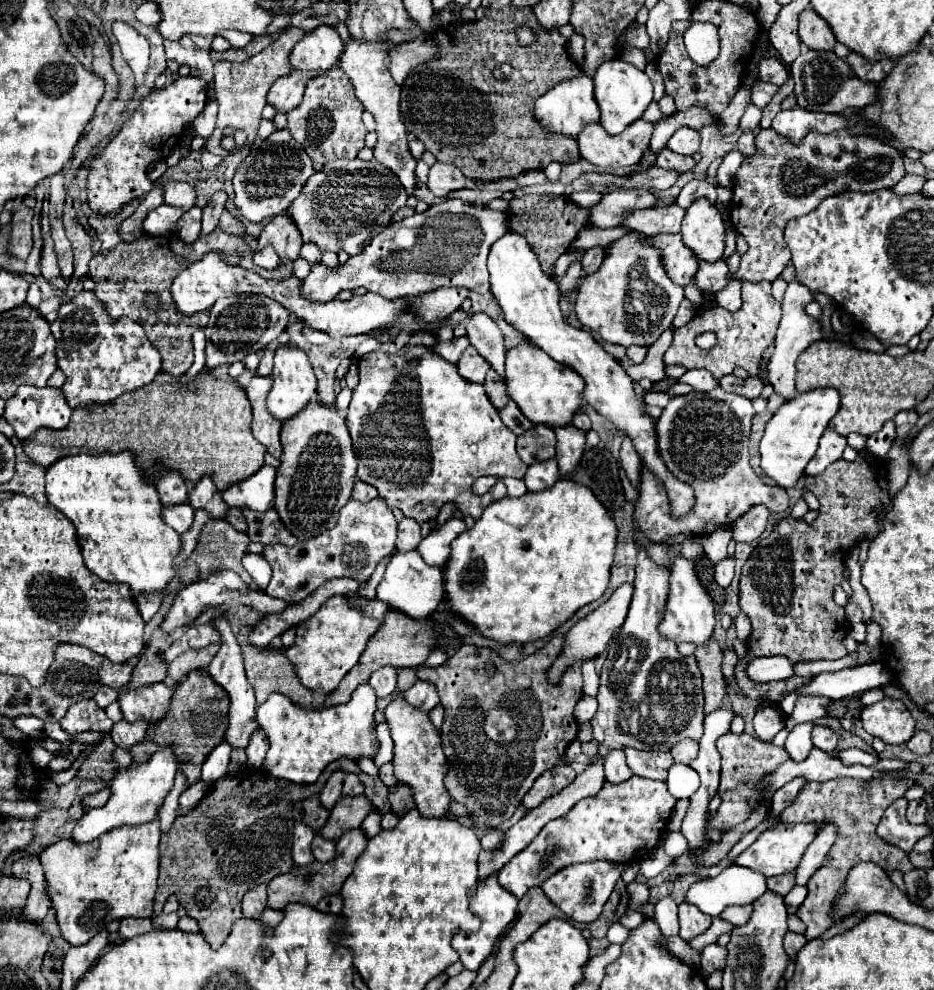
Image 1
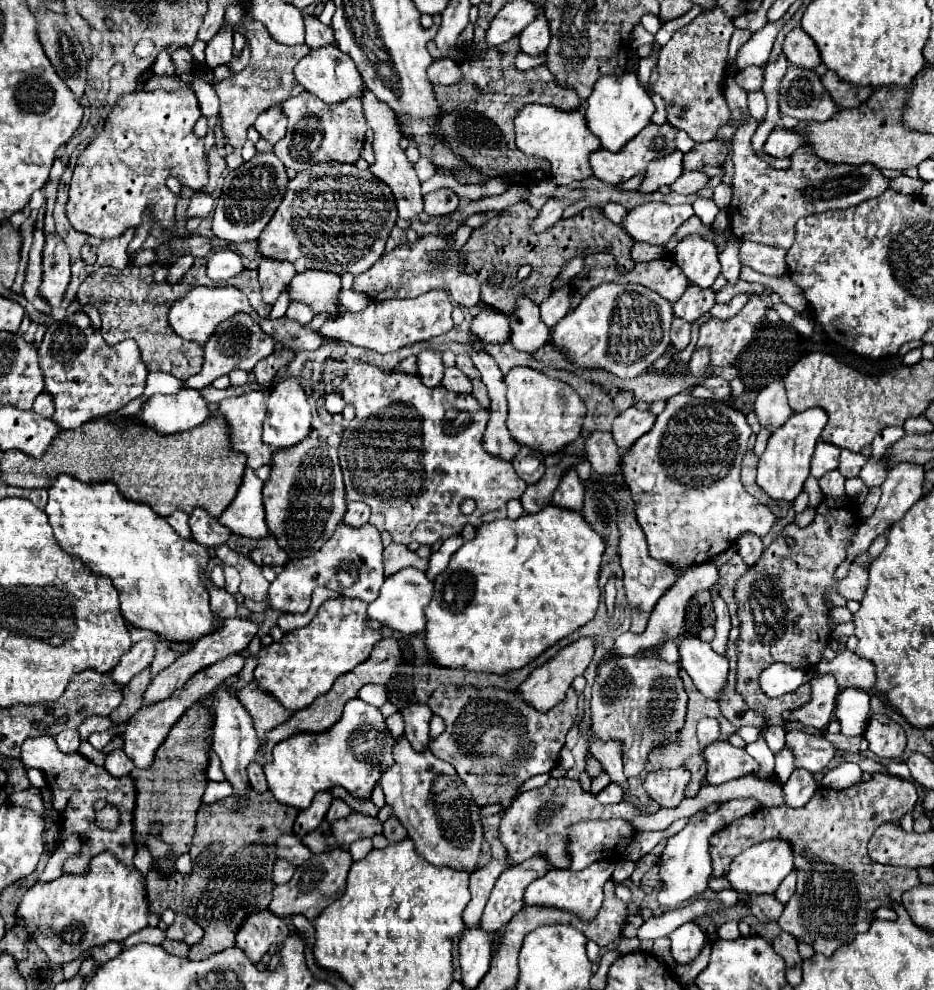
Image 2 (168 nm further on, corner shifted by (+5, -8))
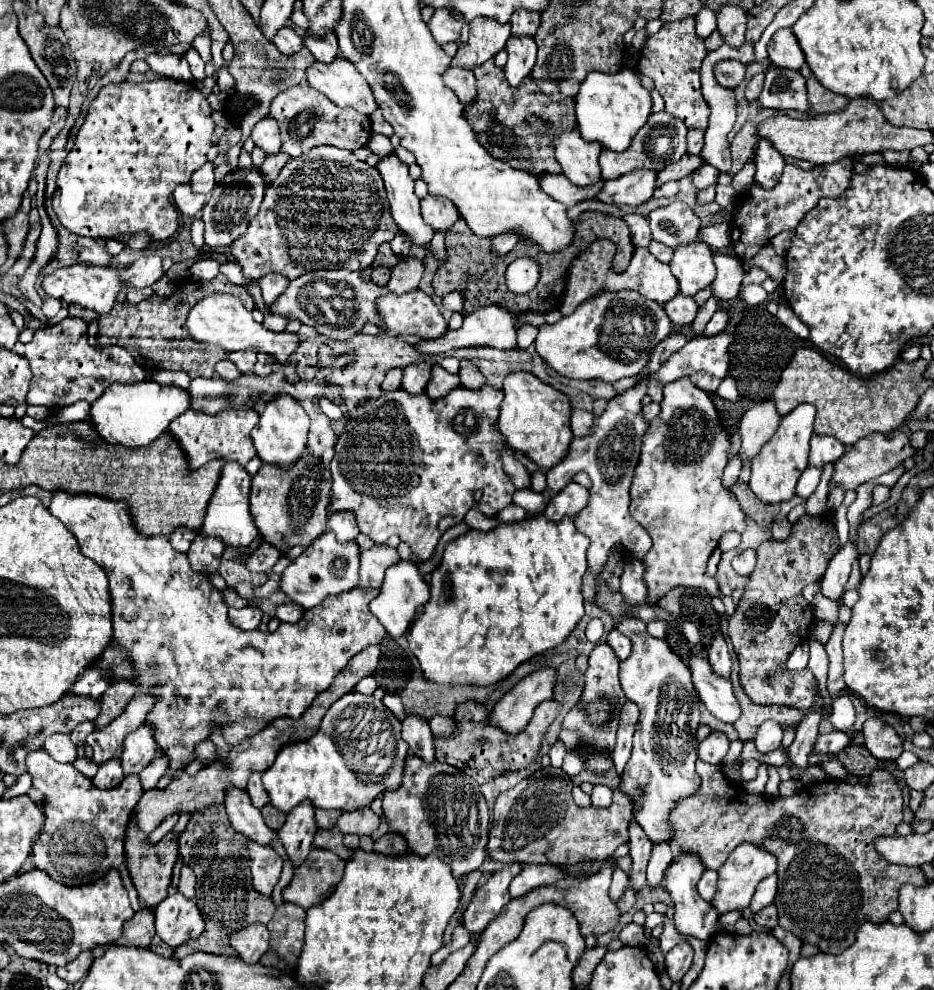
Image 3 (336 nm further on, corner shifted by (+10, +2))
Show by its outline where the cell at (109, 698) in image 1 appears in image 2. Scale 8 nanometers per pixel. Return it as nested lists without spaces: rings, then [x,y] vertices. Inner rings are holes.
[[[91,716],[85,724],[81,724],[79,728],[79,734],[81,734],[81,740],[87,740],[89,734],[93,732],[103,732],[111,726],[111,718],[109,716]]]

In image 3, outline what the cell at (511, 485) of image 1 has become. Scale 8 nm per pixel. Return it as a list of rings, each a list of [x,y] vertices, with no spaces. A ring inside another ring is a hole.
[[[510,504],[510,506],[506,506],[504,510],[500,510],[498,520],[500,520],[500,522],[520,522],[524,516],[526,516],[526,510],[524,510],[524,508],[520,508],[520,506],[516,506],[516,504]]]

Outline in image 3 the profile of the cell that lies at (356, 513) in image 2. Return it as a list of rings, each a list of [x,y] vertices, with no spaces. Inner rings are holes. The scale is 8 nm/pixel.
[[[352,512],[330,514],[328,528],[336,534],[336,540],[340,540],[340,542],[356,542],[356,536],[360,534],[356,528],[356,518]]]

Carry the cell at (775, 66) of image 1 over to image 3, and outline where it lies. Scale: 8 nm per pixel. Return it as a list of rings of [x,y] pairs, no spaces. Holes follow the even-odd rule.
[[[722,60],[714,66],[714,78],[720,86],[736,88],[746,76],[746,66],[738,60]]]

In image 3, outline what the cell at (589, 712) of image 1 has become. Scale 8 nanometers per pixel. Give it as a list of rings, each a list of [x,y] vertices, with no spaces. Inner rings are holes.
[[[556,742],[556,744],[550,748],[548,756],[550,756],[550,766],[554,766],[554,768],[560,768],[560,766],[562,766],[562,758],[566,756],[566,752],[564,752],[564,746]]]

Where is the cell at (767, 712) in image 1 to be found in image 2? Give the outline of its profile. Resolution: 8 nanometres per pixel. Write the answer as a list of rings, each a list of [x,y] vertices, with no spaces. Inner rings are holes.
[[[759,734],[759,738],[757,738],[755,742],[747,744],[745,750],[747,750],[747,752],[749,752],[749,754],[751,754],[759,764],[761,764],[761,774],[759,774],[759,778],[765,778],[765,776],[773,774],[775,758],[773,758],[773,752],[769,750],[769,746],[767,746],[763,734]]]

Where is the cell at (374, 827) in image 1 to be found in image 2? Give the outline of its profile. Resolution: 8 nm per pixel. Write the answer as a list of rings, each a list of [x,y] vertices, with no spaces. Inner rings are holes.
[[[361,838],[361,840],[357,840],[357,842],[353,842],[353,844],[349,846],[349,852],[351,852],[351,856],[353,856],[355,860],[361,860],[371,848],[373,848],[371,838]]]

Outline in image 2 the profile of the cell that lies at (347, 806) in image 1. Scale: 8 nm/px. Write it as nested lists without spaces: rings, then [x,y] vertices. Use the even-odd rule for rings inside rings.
[[[351,812],[347,818],[335,820],[331,824],[331,832],[335,836],[335,840],[343,846],[349,846],[351,842],[363,838],[363,836],[373,836],[379,834],[383,828],[379,818],[371,818],[359,812]]]

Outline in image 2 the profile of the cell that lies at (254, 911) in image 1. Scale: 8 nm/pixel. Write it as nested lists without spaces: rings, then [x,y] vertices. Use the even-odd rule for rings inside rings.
[[[269,910],[255,912],[245,918],[245,924],[237,930],[237,946],[245,950],[251,962],[259,962],[271,944],[281,944],[289,934],[285,918],[277,918]]]

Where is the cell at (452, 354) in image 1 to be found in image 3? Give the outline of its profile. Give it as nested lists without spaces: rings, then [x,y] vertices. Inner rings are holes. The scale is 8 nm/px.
[[[420,362],[420,364],[406,366],[404,372],[402,372],[400,390],[406,390],[408,394],[422,394],[428,380],[430,380],[430,372],[432,372],[430,362]]]

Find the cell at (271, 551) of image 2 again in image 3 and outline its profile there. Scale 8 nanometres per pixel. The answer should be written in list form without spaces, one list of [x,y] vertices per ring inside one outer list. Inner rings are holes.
[[[262,542],[258,550],[254,550],[248,560],[246,560],[246,566],[248,570],[252,572],[264,572],[264,574],[270,574],[272,572],[272,566],[278,562],[280,558],[280,550],[276,550],[274,546]]]

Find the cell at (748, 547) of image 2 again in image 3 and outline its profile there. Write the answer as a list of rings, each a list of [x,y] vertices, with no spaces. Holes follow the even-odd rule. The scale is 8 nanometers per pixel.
[[[744,550],[744,552],[740,552],[738,556],[734,556],[732,566],[734,566],[734,570],[736,570],[740,576],[750,576],[752,570],[754,570],[754,566],[756,566],[756,552],[754,552],[754,550]]]

